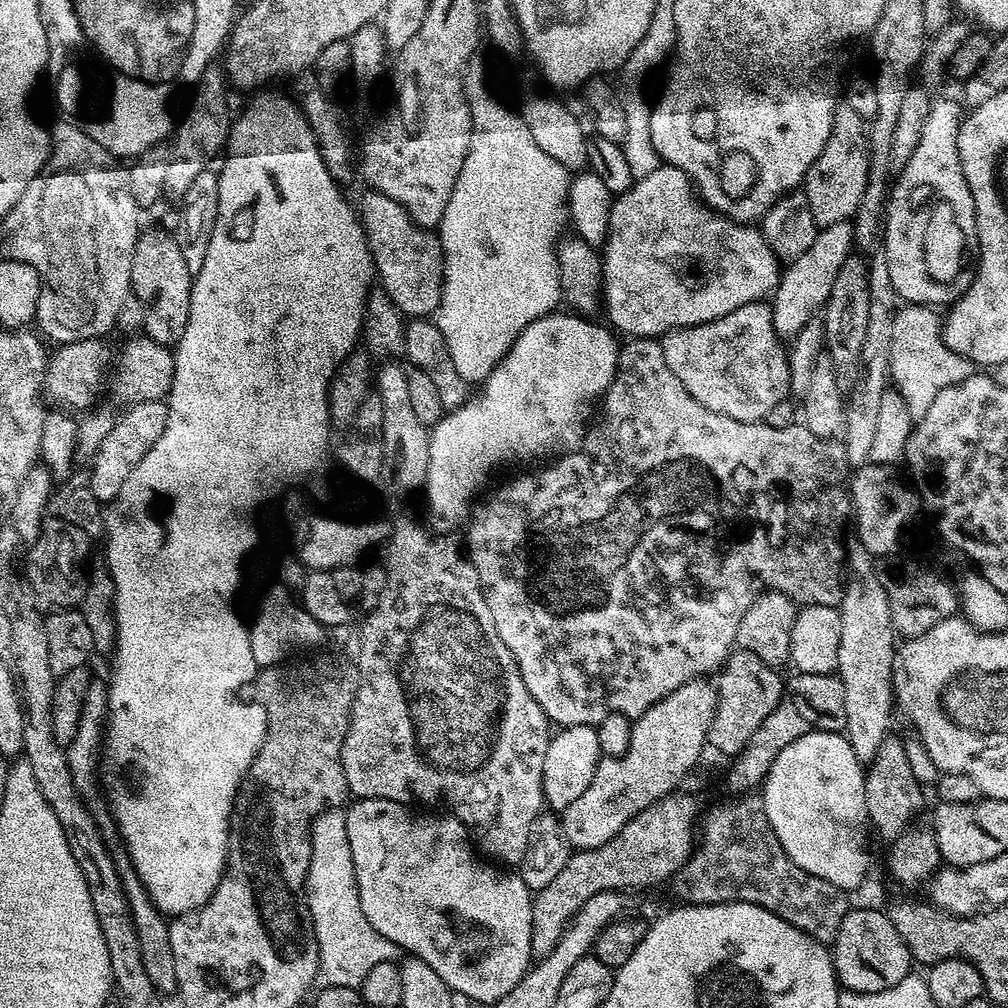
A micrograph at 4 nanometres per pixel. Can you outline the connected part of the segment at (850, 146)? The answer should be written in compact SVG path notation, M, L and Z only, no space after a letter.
M837 103L834 122L830 126L830 138L826 138L822 154L818 154L818 158L810 166L802 185L817 225L827 226L851 221L859 213L860 203L866 194L869 159L866 122L850 105Z

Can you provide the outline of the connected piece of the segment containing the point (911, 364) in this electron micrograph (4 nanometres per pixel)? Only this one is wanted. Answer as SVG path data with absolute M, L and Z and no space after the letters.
M908 304L897 311L894 322L890 380L904 398L913 421L920 420L922 414L930 410L930 402L934 402L946 386L962 382L974 372L972 361L960 356L944 340L941 317L932 312L935 311L923 304Z

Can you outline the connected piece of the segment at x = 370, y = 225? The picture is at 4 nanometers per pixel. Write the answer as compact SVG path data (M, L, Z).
M368 190L361 198L360 204L358 203L358 219L364 225L379 287L396 303L405 317L431 317L440 307L444 289L444 248L440 245L439 235L435 231L423 228L421 224L416 224L412 215L401 204L394 202L394 198L386 198L386 194L375 190Z

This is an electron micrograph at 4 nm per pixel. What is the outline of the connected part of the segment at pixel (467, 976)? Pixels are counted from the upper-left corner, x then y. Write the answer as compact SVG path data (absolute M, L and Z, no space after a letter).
M378 798L357 799L352 803L356 804L349 803L346 808L346 838L350 838L350 858L354 862L366 922L370 922L382 938L426 962L452 992L466 994L466 998L474 998L474 1002L482 1006L491 1006L498 998L506 998L530 971L534 960L534 896L519 874L481 859L474 851L468 829L457 816L435 816L432 810L411 812L408 804Z

